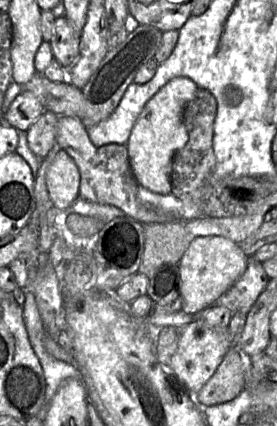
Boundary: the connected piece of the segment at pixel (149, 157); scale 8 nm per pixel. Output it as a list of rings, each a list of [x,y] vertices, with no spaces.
[[[179,76],[171,79],[146,103],[132,129],[127,142],[131,168],[138,184],[152,192],[171,193],[173,160],[188,140],[183,111],[198,88],[198,85],[188,77]]]

